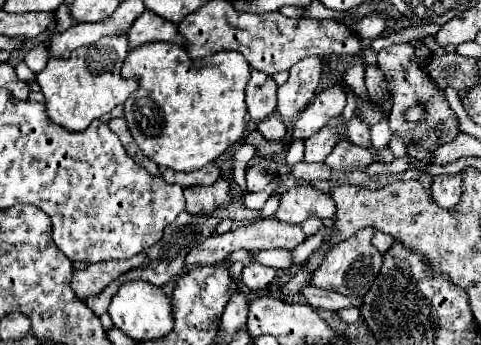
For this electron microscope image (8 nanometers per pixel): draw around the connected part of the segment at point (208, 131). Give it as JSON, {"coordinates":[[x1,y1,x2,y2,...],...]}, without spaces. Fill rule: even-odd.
{"coordinates":[[149,42,133,48,123,62,121,74,125,78,141,78,139,90,135,90,135,94,131,94,131,98,127,98,123,104,129,132,139,150,161,170,171,168,191,172,213,162,245,134,245,84,249,82,249,72,251,68,247,66,247,60,239,52,219,52,209,58,191,60,183,46,171,42]]}

